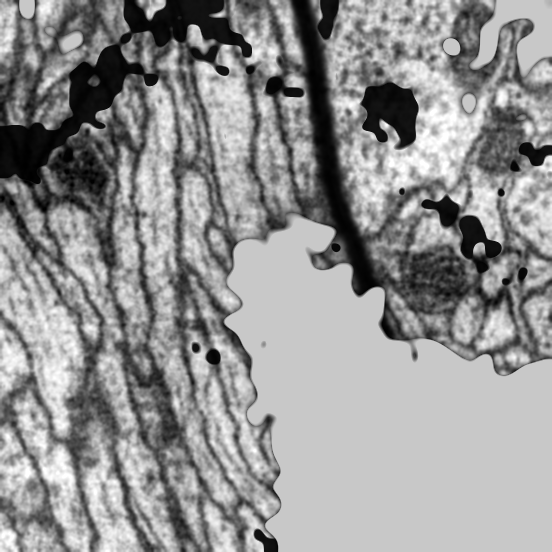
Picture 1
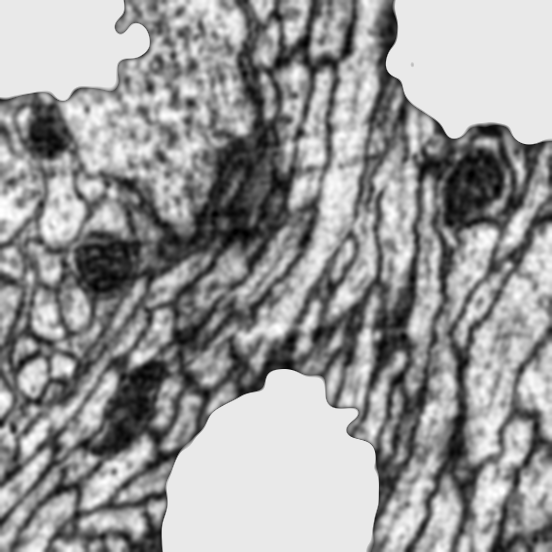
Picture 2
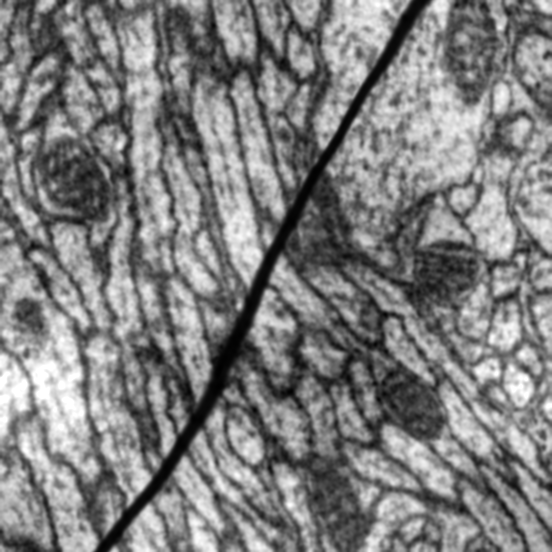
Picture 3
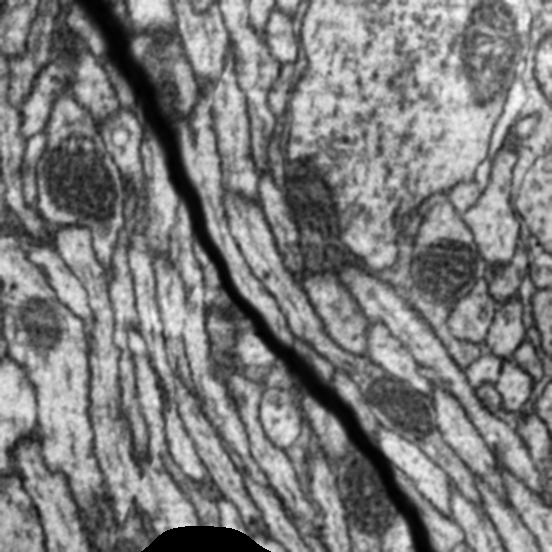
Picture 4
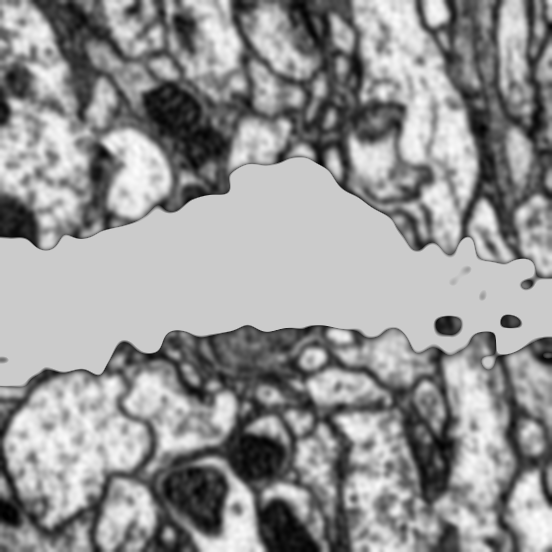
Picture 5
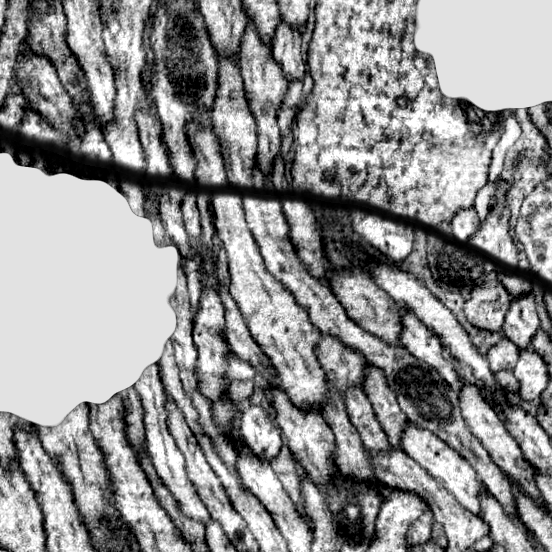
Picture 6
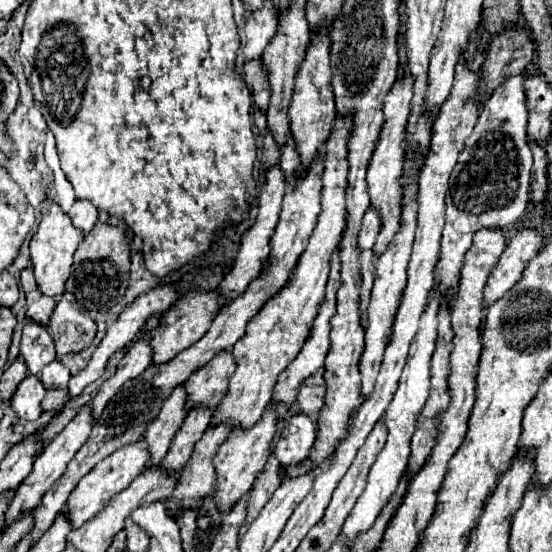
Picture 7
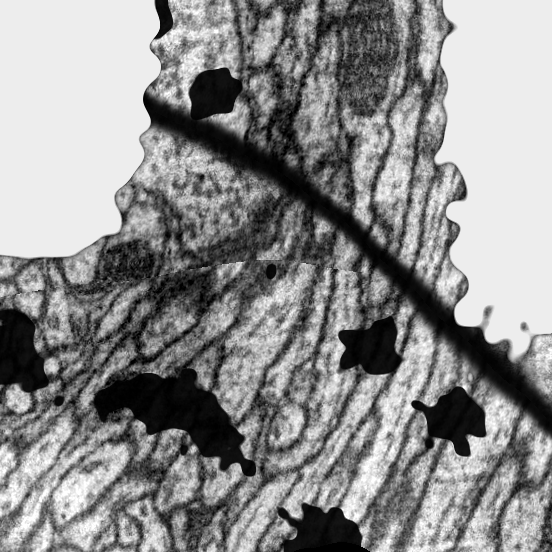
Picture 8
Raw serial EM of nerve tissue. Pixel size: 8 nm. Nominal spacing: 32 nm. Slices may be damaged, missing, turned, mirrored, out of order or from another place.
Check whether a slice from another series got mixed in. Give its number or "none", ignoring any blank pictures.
5

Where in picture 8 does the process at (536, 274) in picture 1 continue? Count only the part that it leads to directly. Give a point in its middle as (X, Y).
(30, 281)

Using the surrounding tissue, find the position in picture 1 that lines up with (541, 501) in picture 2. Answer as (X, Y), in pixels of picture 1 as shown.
(8, 488)

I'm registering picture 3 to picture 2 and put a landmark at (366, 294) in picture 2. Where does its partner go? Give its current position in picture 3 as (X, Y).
(190, 292)

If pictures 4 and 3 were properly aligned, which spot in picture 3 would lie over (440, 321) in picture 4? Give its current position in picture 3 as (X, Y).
(444, 321)

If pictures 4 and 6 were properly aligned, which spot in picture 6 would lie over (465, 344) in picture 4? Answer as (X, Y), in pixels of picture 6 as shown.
(484, 330)

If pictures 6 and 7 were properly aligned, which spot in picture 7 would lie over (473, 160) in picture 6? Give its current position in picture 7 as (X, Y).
(73, 145)

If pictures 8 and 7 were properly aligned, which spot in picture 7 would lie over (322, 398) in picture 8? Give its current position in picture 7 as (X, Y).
(330, 410)

